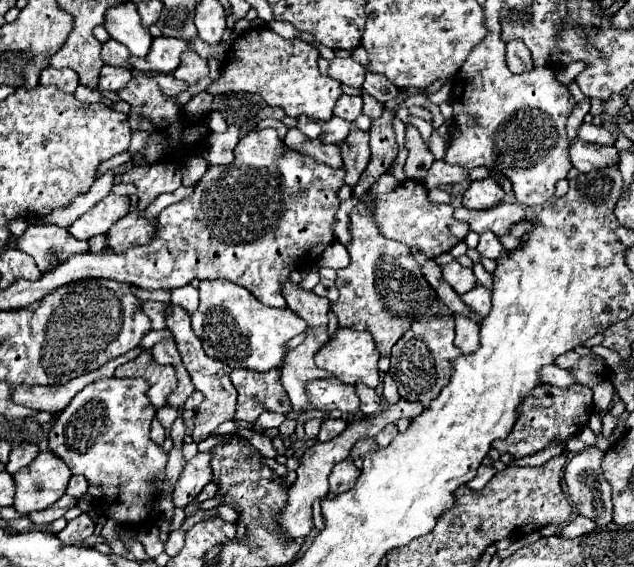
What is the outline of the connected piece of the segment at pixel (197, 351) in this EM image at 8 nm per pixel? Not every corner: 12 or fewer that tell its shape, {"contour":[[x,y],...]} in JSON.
{"contour":[[172,305],[168,331],[204,401],[196,407],[200,443],[236,409],[228,365],[210,359],[190,327]]}

